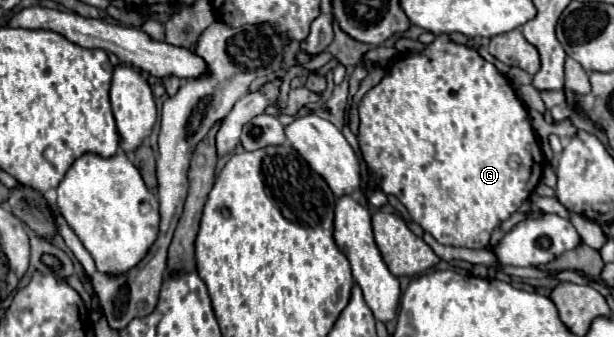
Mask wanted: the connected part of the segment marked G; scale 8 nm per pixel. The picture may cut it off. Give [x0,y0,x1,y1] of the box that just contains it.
[358,34,544,250]

